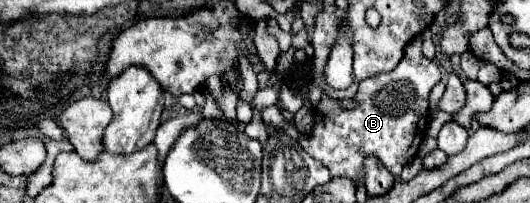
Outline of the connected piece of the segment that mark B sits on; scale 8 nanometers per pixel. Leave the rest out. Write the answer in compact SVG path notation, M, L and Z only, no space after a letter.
M416 37L404 51L402 61L390 73L380 73L360 81L356 109L340 109L338 101L322 95L316 107L316 125L310 135L300 137L300 145L308 155L322 161L332 177L362 179L362 161L366 155L376 155L392 175L400 175L402 167L416 157L420 143L426 137L428 125L428 95L440 81L441 75L435 59L422 55L422 37Z

